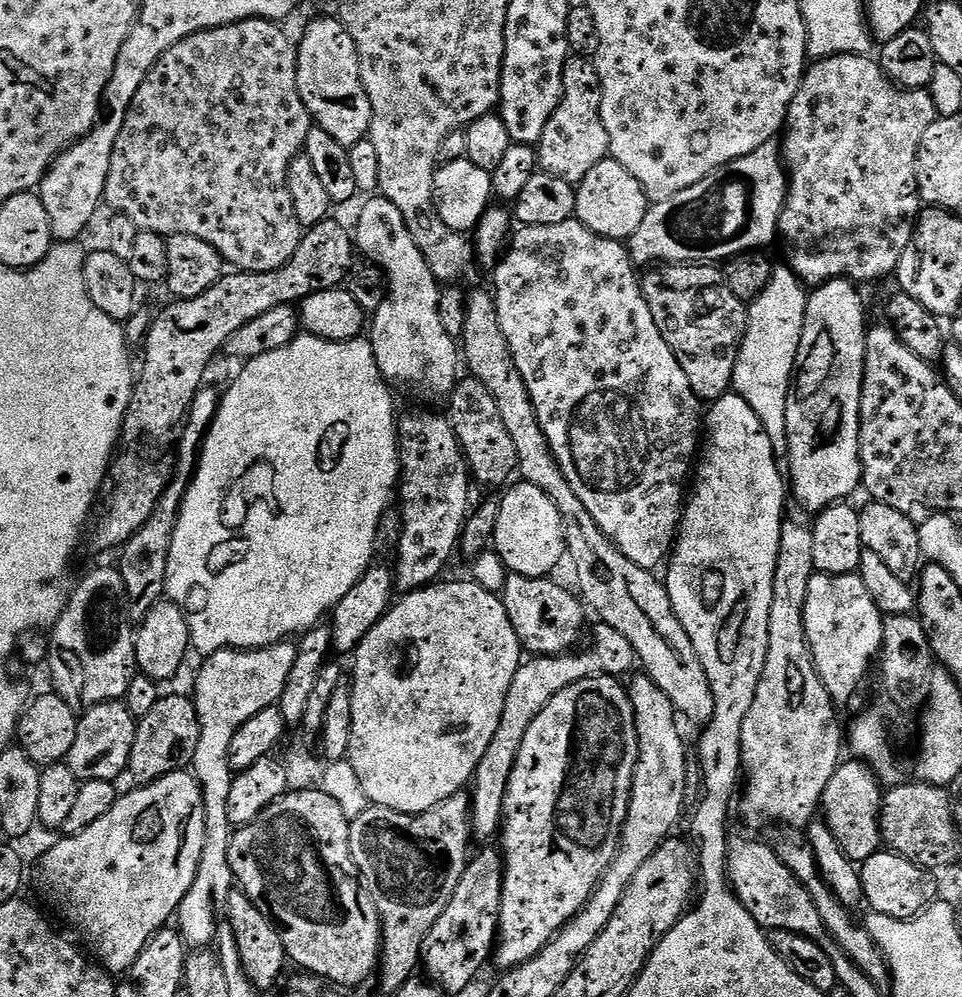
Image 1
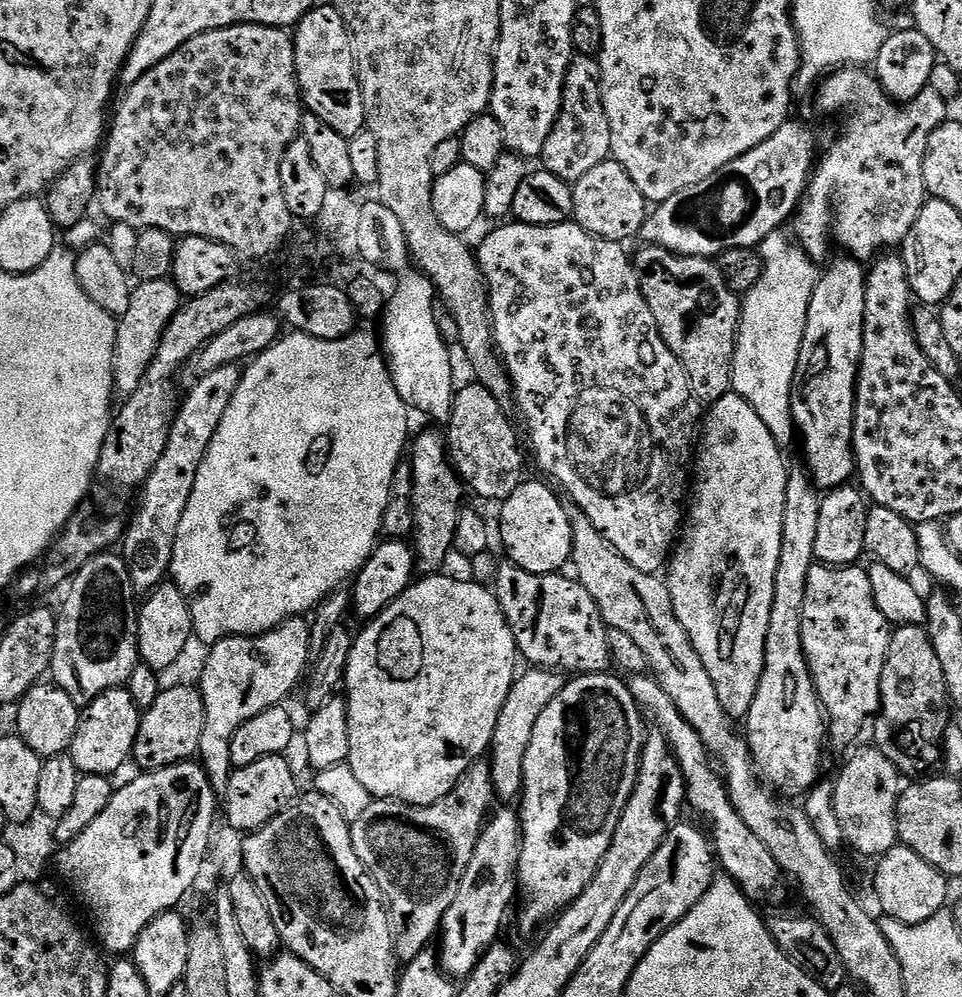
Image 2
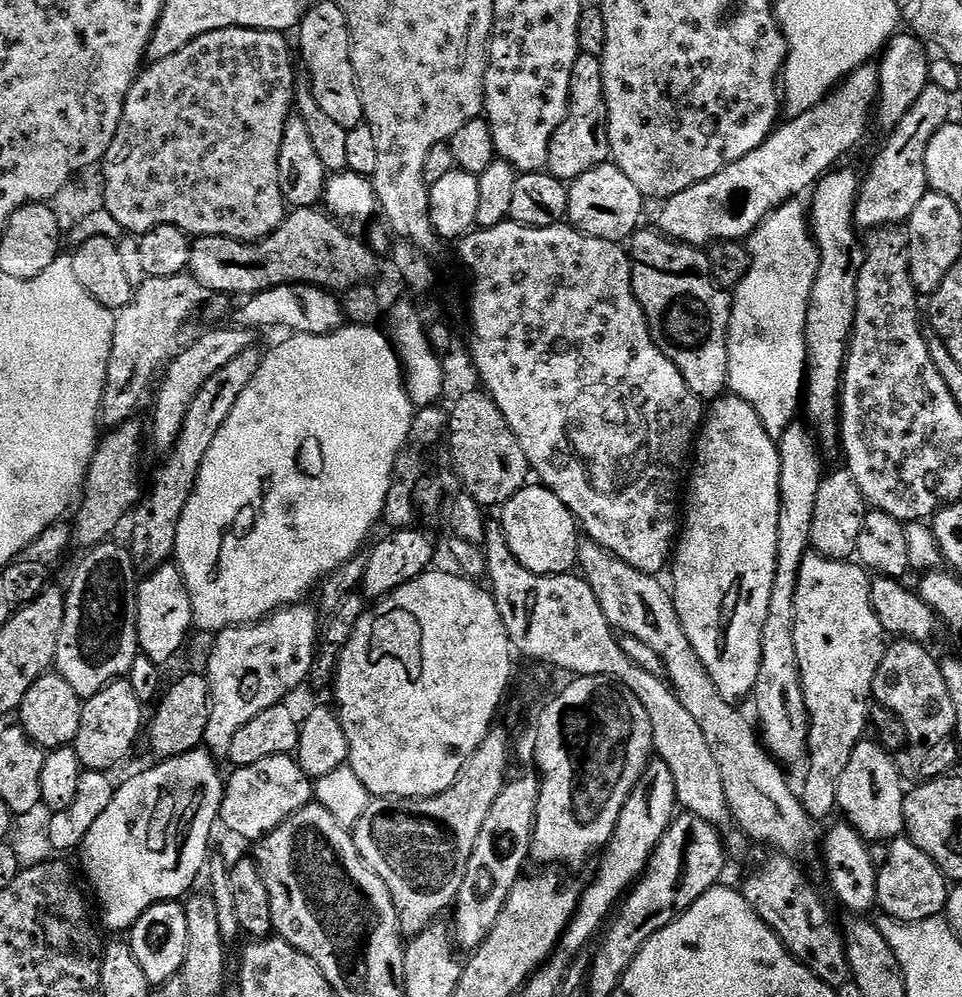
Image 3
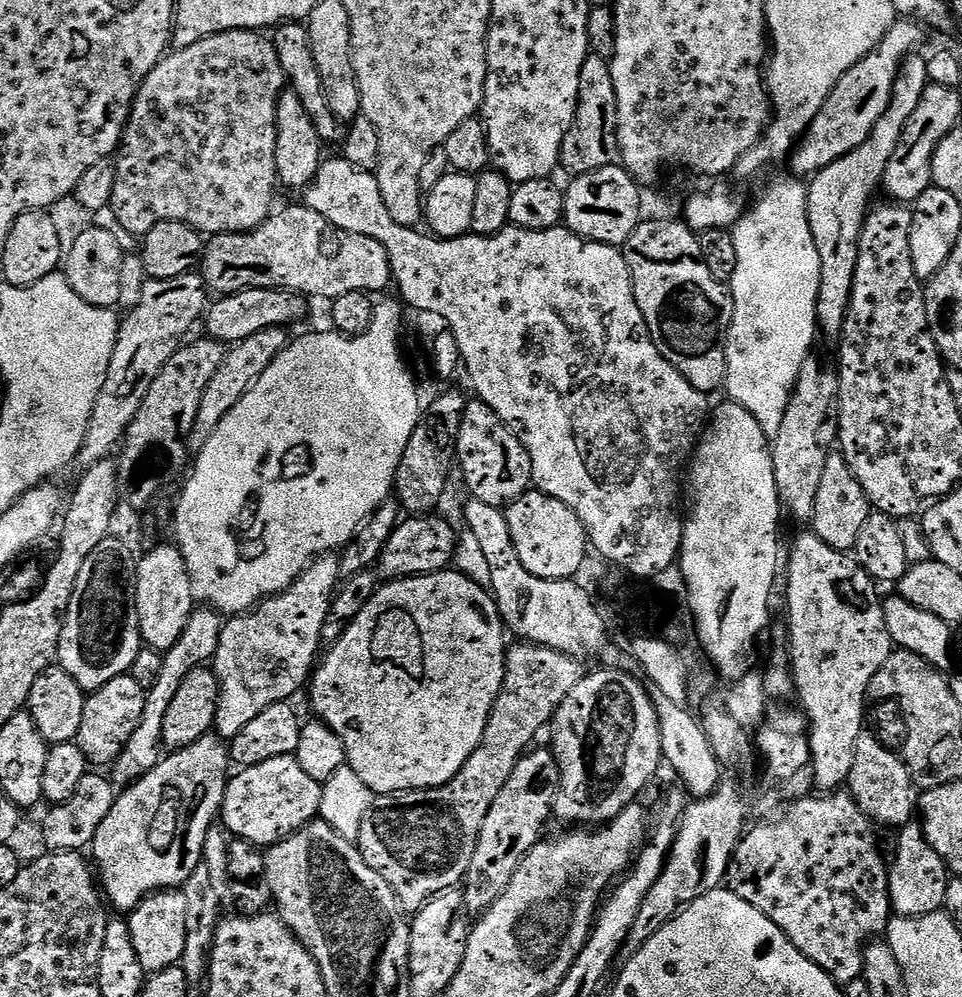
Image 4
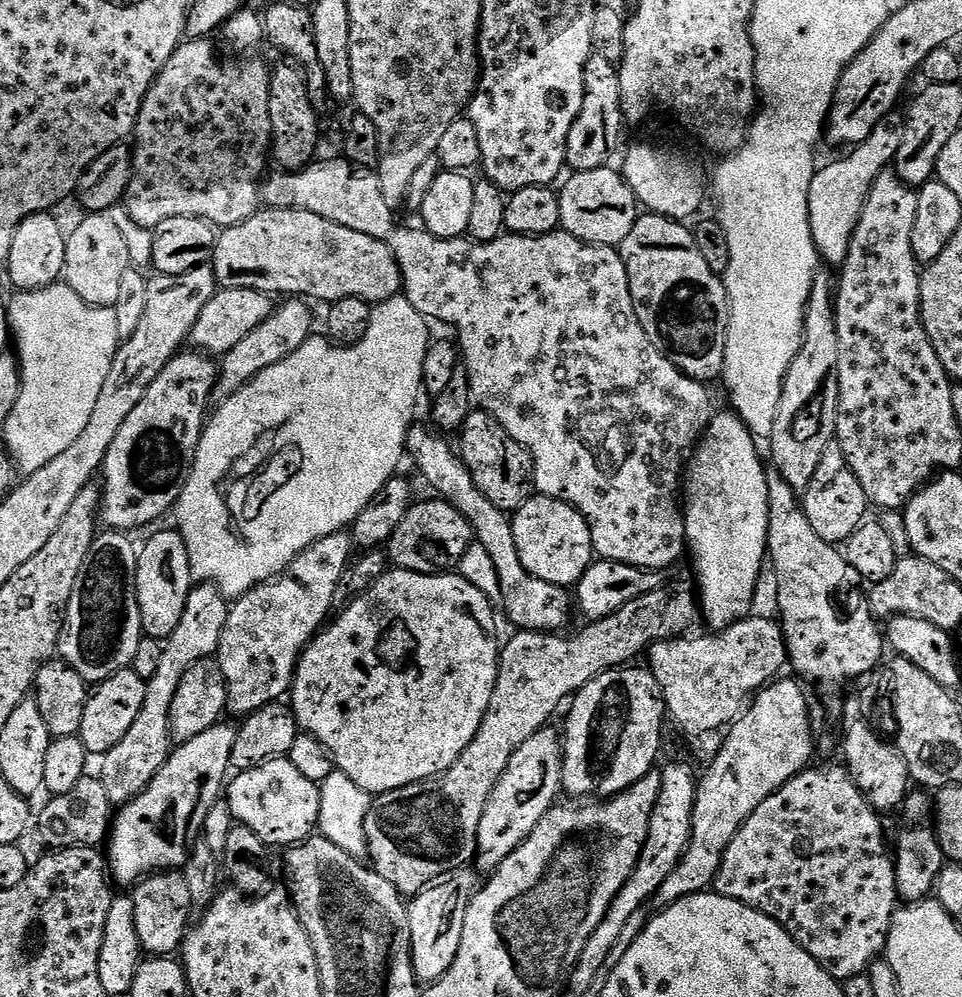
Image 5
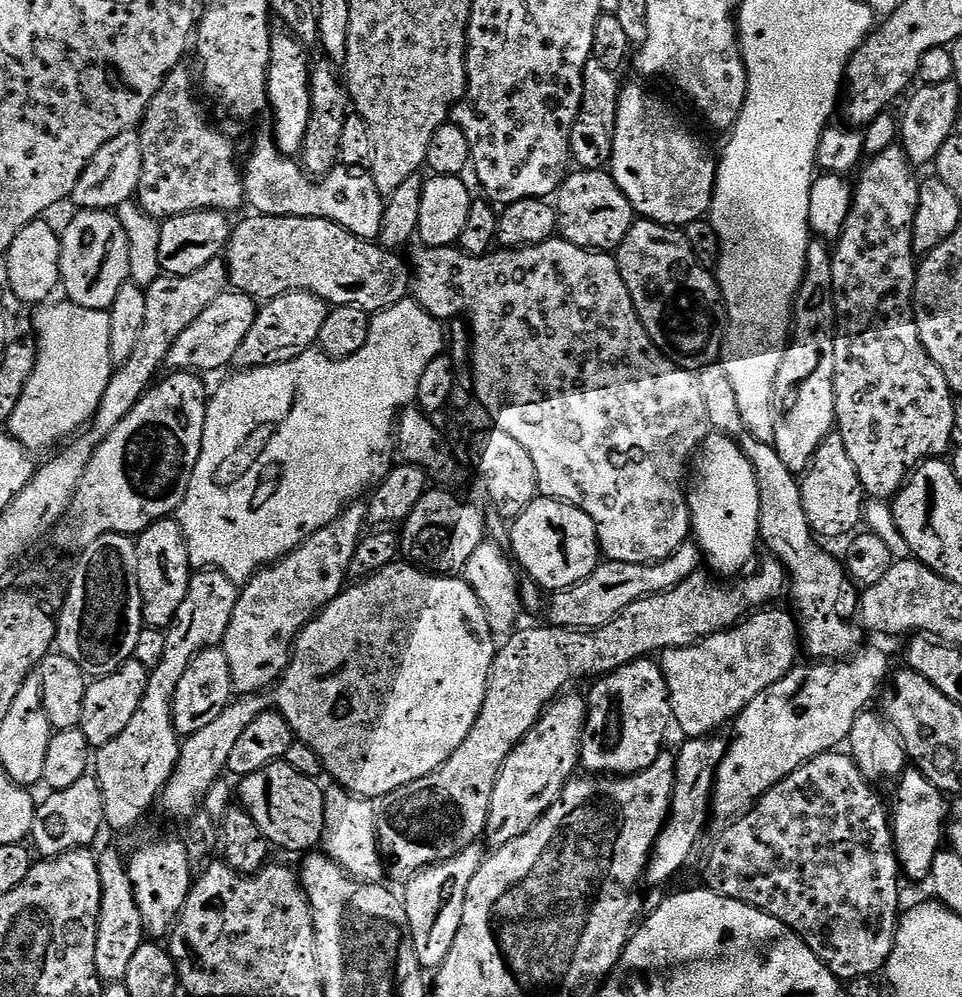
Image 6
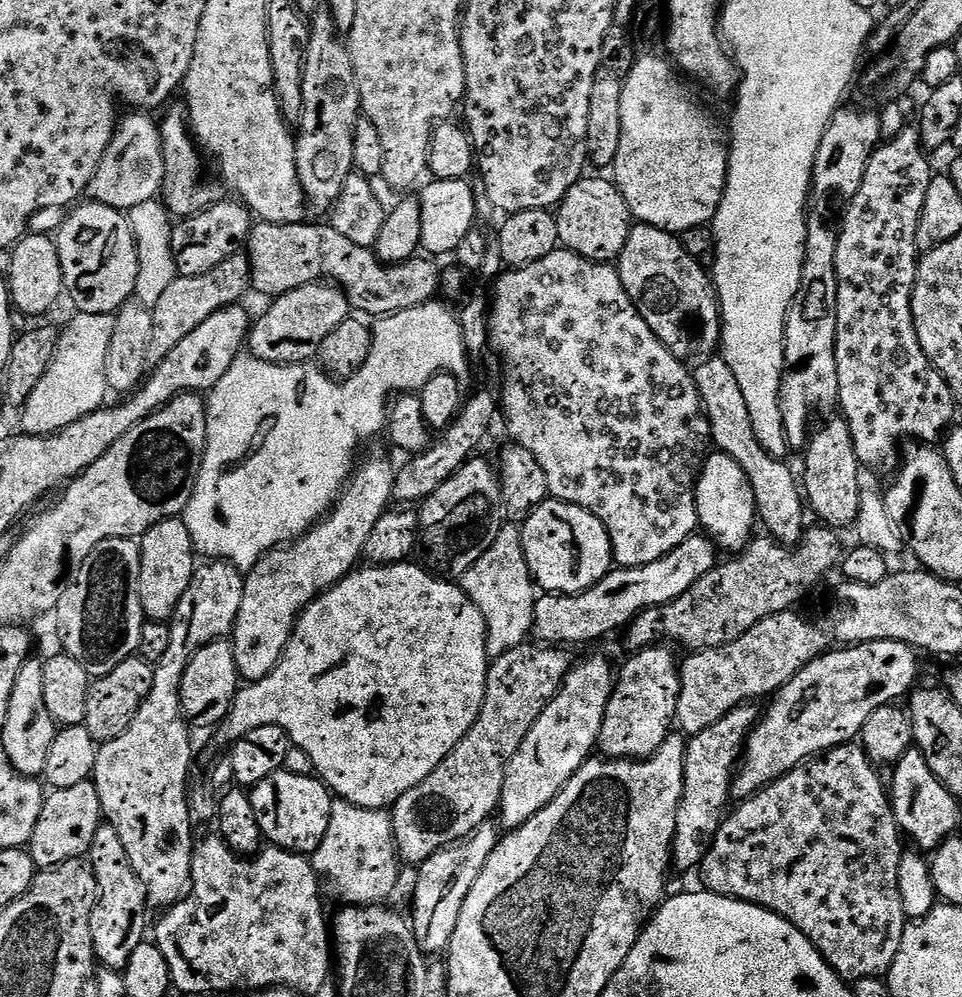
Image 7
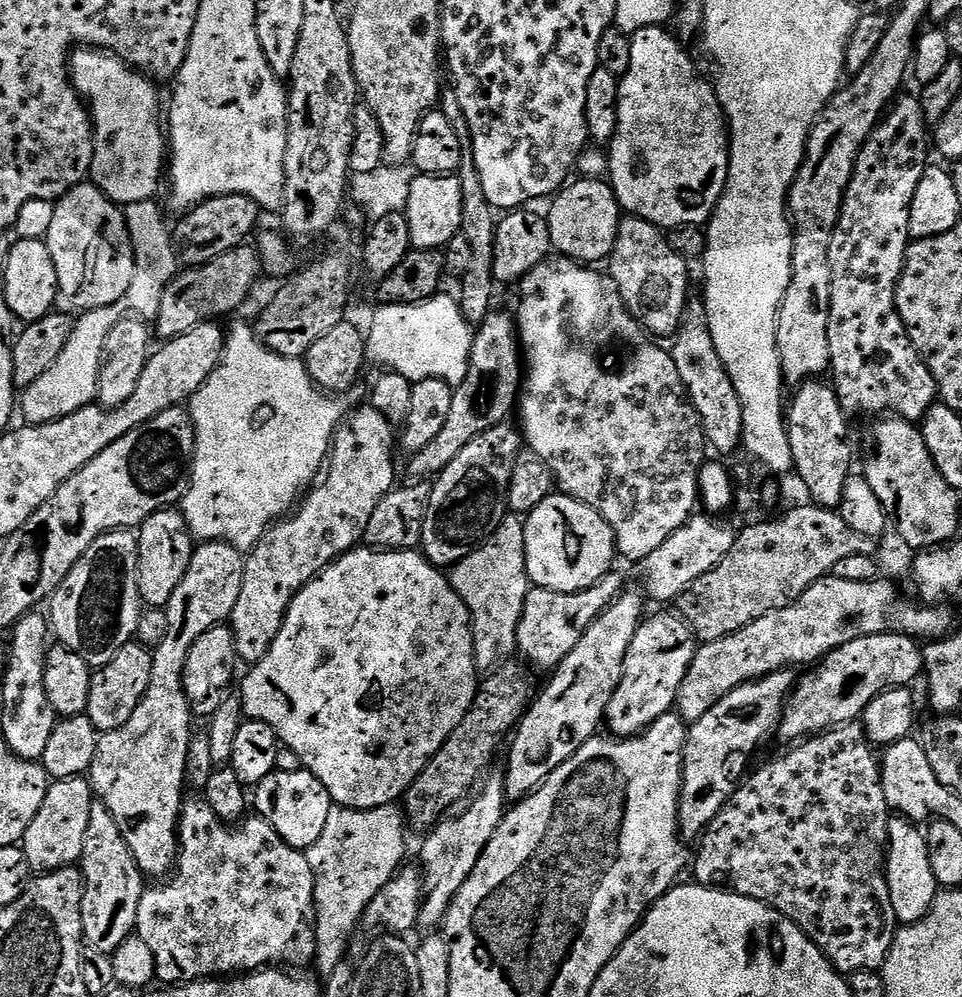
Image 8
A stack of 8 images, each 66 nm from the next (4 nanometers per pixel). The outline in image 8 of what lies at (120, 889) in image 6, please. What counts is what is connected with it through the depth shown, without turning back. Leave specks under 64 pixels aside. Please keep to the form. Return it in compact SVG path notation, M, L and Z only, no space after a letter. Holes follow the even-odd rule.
M102 802L93 803L86 846L82 846L78 867L84 873L84 897L80 903L84 943L93 952L111 956L136 932L138 906L142 902L146 877L140 871L118 822L114 822L110 810Z

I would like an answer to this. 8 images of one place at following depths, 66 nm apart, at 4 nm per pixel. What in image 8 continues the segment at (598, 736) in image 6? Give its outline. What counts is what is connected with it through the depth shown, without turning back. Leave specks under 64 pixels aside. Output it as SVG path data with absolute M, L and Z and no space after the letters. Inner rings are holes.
M673 612L649 615L636 629L636 637L624 663L622 682L608 703L606 728L608 724L607 731L613 737L638 736L655 720L676 708L676 695L696 660L698 637L683 615Z

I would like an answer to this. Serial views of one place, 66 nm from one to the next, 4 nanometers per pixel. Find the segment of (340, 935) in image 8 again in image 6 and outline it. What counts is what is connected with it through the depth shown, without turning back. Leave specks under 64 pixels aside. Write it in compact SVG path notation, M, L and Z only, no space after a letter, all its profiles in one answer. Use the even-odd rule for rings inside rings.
M339 786L329 787L324 794L324 839L322 851L356 880L379 884L385 879L386 865L380 855L380 839L376 836L376 808L373 801L353 796Z

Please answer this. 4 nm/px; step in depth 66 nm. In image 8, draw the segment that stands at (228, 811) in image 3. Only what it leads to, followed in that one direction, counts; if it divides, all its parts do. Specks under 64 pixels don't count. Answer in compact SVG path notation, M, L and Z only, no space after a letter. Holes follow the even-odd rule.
M307 770L298 772L272 772L261 784L254 788L254 808L259 815L278 830L278 834L290 846L307 850L322 838L322 830L326 830L326 818L330 818L330 810L334 807L330 794L314 774Z

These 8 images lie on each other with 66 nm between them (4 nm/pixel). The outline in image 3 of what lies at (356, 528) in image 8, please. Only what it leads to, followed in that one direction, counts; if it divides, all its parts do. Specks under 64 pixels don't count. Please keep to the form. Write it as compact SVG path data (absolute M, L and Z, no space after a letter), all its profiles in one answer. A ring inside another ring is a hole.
M308 602L289 604L286 608L281 608L270 616L257 620L254 624L237 624L234 628L223 628L215 633L212 644L212 653L208 656L208 669L206 675L212 696L210 706L210 722L206 722L206 734L204 735L203 747L217 758L226 758L230 754L230 746L234 739L234 734L250 722L250 718L255 718L257 714L262 714L262 710L270 710L270 706L285 703L288 695L308 680L308 675L312 669L312 663L316 657L318 647L318 612L312 608Z

